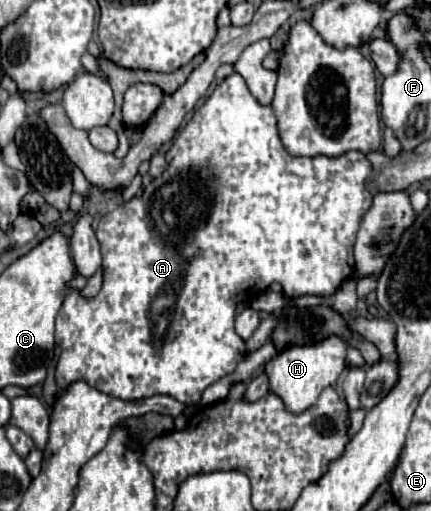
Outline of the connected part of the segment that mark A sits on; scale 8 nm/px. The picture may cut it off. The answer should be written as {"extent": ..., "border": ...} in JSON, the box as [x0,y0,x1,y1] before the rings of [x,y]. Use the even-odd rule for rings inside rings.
{"extent":[55,74,373,402],"border":[[[229,74],[213,90],[213,94],[207,98],[207,102],[195,112],[193,120],[177,134],[177,138],[175,138],[173,146],[167,150],[165,158],[167,158],[165,170],[173,170],[173,178],[177,178],[179,174],[187,174],[187,172],[195,174],[193,182],[199,186],[199,192],[203,194],[205,202],[209,204],[207,220],[203,224],[191,228],[191,232],[187,234],[187,238],[183,238],[183,242],[179,246],[169,246],[155,232],[153,220],[149,218],[149,202],[147,202],[149,194],[147,192],[141,198],[133,198],[129,202],[123,202],[111,214],[101,218],[101,222],[97,226],[97,238],[101,244],[103,268],[105,268],[103,288],[93,298],[83,296],[79,290],[69,292],[69,296],[65,298],[65,302],[57,314],[57,320],[55,320],[55,340],[61,346],[61,358],[57,362],[57,374],[55,374],[59,390],[65,390],[75,380],[83,380],[89,386],[95,386],[99,392],[121,398],[121,400],[139,400],[139,398],[149,398],[149,396],[157,396],[157,394],[167,394],[179,402],[199,402],[203,390],[209,384],[217,382],[219,378],[231,374],[235,370],[235,366],[247,354],[245,340],[239,338],[239,334],[235,332],[235,304],[239,300],[237,296],[241,290],[251,290],[255,286],[257,286],[257,290],[259,288],[265,290],[273,282],[279,282],[283,286],[283,292],[287,298],[297,298],[303,294],[327,294],[329,296],[341,286],[343,280],[347,280],[355,272],[355,260],[353,260],[355,234],[359,230],[359,218],[363,218],[363,214],[371,208],[371,198],[373,198],[369,194],[369,190],[365,188],[365,180],[371,174],[371,162],[367,160],[365,154],[359,154],[359,152],[347,152],[347,154],[341,154],[339,158],[327,158],[327,156],[311,156],[309,158],[309,156],[287,154],[287,150],[283,148],[283,142],[279,138],[279,132],[277,132],[277,118],[273,114],[273,108],[259,104],[259,100],[247,90],[247,84],[239,74]],[[155,302],[163,302],[163,306],[167,306],[167,330],[163,330],[163,334],[155,334]]]}

